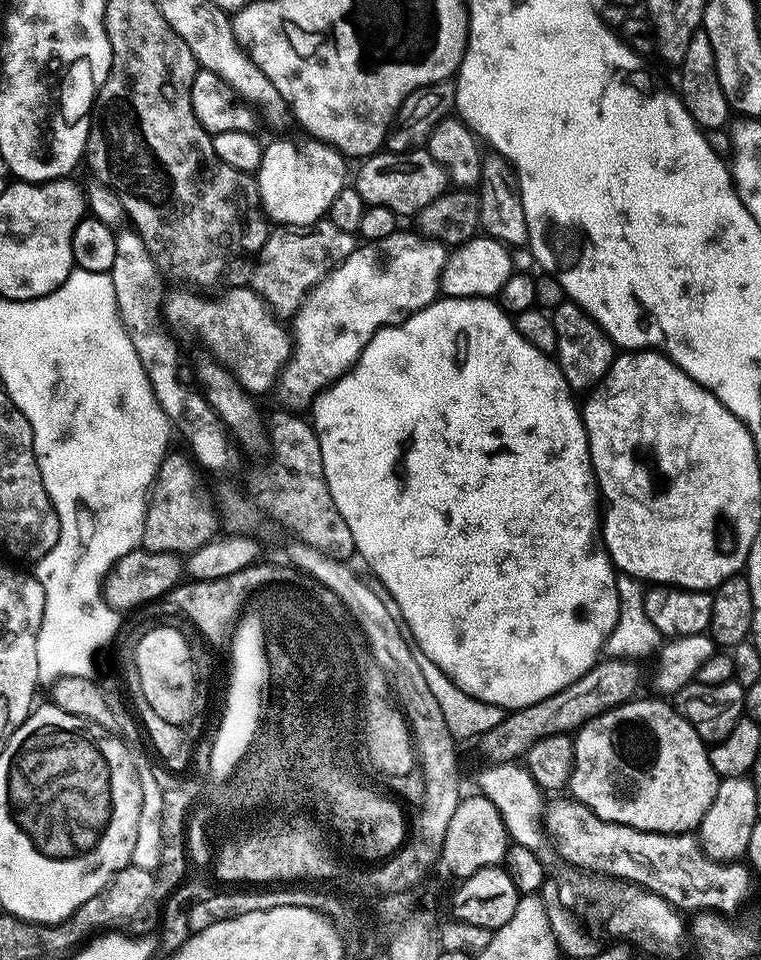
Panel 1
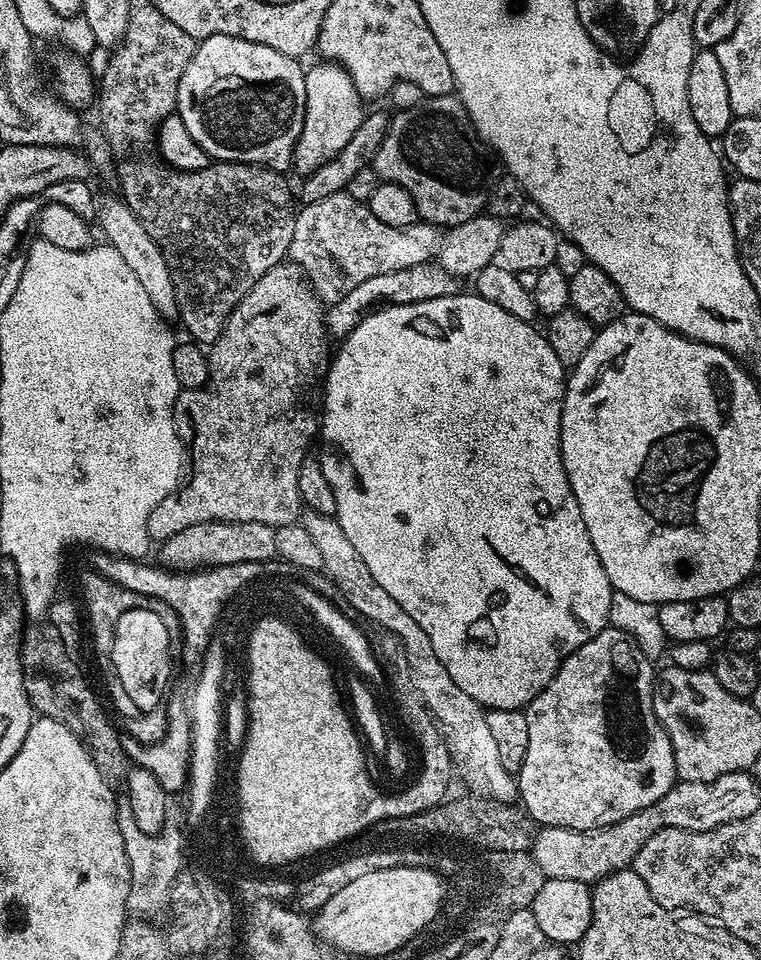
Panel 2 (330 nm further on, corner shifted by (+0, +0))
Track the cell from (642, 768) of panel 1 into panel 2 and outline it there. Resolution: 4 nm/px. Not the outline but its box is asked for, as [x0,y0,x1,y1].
[518,626,677,832]

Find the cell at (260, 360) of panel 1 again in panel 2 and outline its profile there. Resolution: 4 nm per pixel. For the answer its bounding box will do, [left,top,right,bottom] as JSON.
[326,262,461,338]

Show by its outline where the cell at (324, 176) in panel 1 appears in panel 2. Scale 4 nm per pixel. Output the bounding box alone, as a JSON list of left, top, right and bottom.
[292,62,366,174]

